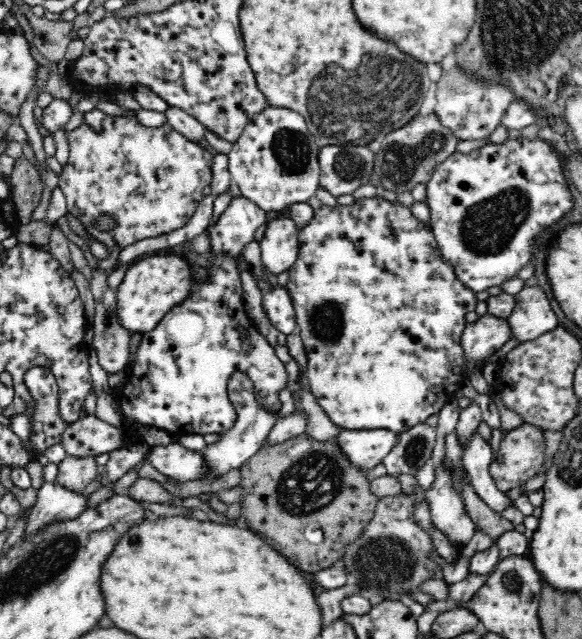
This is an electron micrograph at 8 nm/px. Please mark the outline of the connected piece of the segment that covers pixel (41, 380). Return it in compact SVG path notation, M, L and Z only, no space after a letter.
M34 366L23 377L24 384L30 393L31 405L28 413L28 421L30 421L30 434L26 436L26 440L21 440L22 449L28 453L28 462L36 461L40 454L45 454L50 446L61 443L63 434L66 429L73 423L66 420L61 415L61 398L60 389L57 383L56 375L50 367Z

